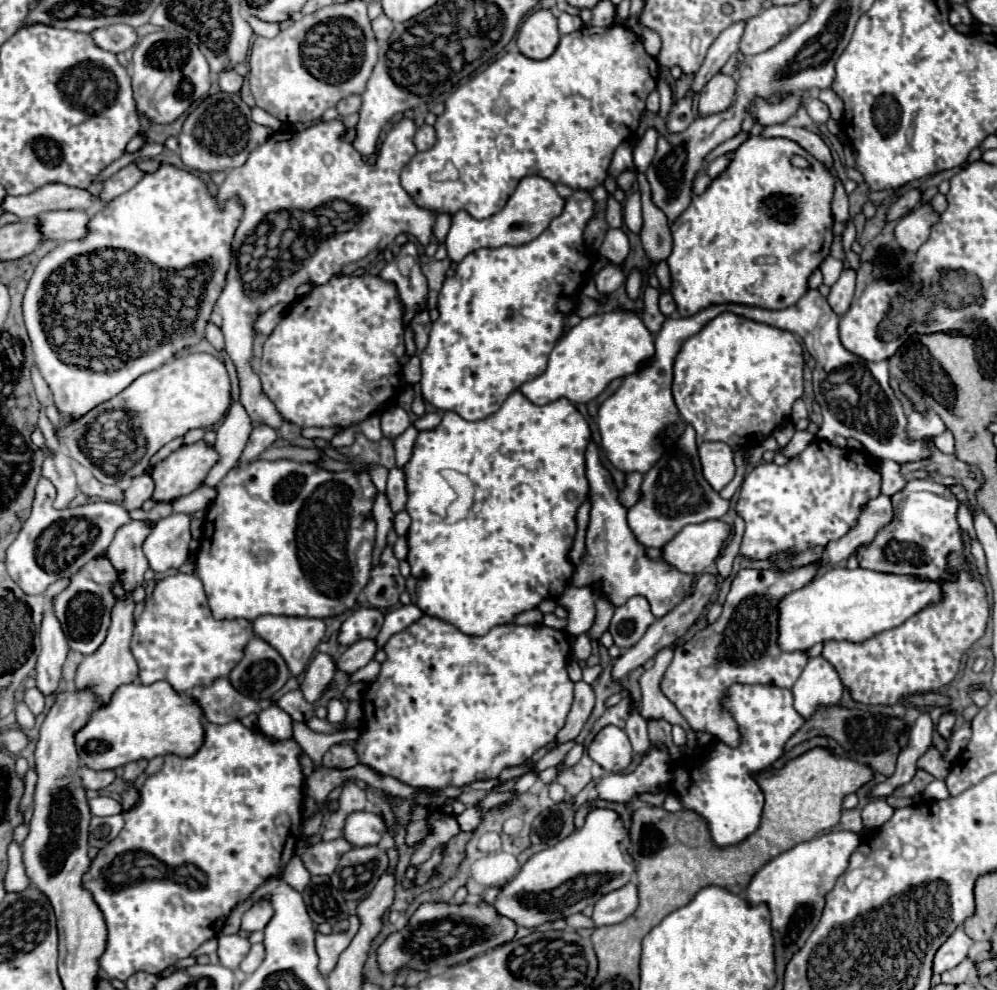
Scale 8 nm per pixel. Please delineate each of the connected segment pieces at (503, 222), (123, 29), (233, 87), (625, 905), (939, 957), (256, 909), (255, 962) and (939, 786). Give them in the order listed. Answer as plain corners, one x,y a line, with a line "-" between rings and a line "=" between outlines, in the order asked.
525,176
519,182
517,190
509,196
509,202
497,214
493,214
485,220
475,220
465,210
459,210
453,214
451,228
449,228
449,234
445,238
447,256
453,262
461,262
467,254
471,254
473,250
479,250
479,248
527,244
533,238
537,238
557,214
561,214
563,204
565,204
565,200
557,194
555,186
549,180
545,180
541,176
=
113,24
113,26
105,26
105,28
97,28
89,34
93,38
93,42
109,52
125,52
129,50
135,42
137,42
137,34
135,28
125,26
125,24
=
223,70
223,72
219,72
217,82
219,82
219,88
223,92
239,92
243,78
235,70
=
635,882
625,884
619,890
607,892
593,910
593,922
595,926
607,926
607,924
617,924
623,922
633,910
637,908
637,886
=
959,926
951,936
949,940
937,950
935,954
935,960
933,960
933,972
941,974
949,968
955,968
961,960
967,958
967,952
971,948
973,940
963,932
963,928
=
257,900
257,902
253,902
253,906
249,910
245,910
245,914
241,918
241,928
247,932
263,930
271,916
273,916
273,908
269,906
269,902
=
253,944
249,954
245,956
245,960
239,964
239,968
245,972
245,974
251,974
253,970
257,970
257,966
263,962
265,958
265,948
263,944
=
933,780
927,788
925,788
925,798
927,800
943,800
943,798
947,798
949,796
949,792
947,792
947,786
945,786
945,782
943,780

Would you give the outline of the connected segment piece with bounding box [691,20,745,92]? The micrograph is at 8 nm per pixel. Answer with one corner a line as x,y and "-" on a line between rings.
745,20
731,24
729,28
725,28
717,36
717,40
711,44
711,48
709,48
709,52
705,56
703,66
693,76
691,92
701,92
705,82
709,82
709,78
713,78
721,70
721,66
729,60
729,56
739,52
739,40
743,36
743,30
745,30

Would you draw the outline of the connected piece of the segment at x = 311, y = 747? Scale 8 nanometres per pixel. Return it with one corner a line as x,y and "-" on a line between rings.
293,724
293,740
301,746
301,750
311,756
311,760
315,764
321,764
321,758
323,754
333,746
333,744
339,744
343,740
355,740
357,736
361,734
361,728
353,728
353,730
341,730
341,732
335,732
335,734
319,734
319,732
313,732
309,730
307,726
299,726
299,724

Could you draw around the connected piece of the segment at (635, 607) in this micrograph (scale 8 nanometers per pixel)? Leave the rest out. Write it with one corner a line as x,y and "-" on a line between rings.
633,596
629,598
629,602
625,602
625,606
615,608
609,632
617,646
631,648
641,640
641,636
653,622
655,618
649,610
649,602
645,602
645,598
641,596

